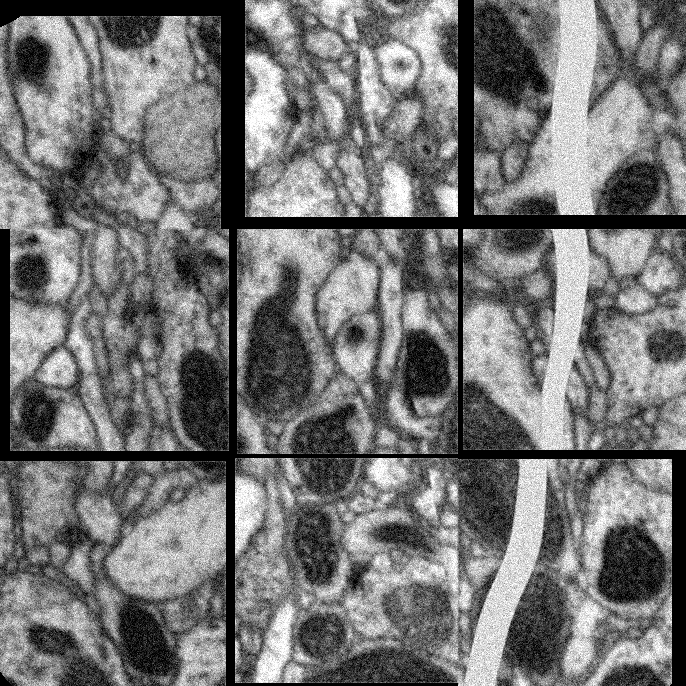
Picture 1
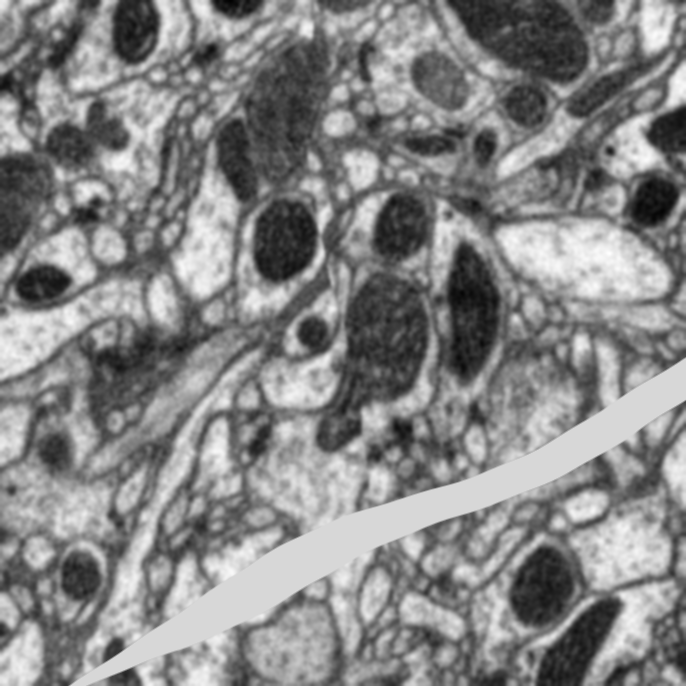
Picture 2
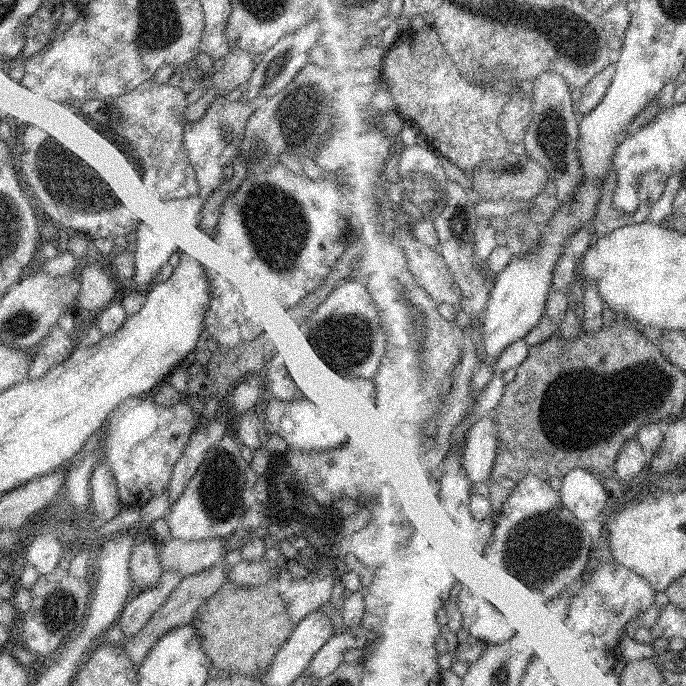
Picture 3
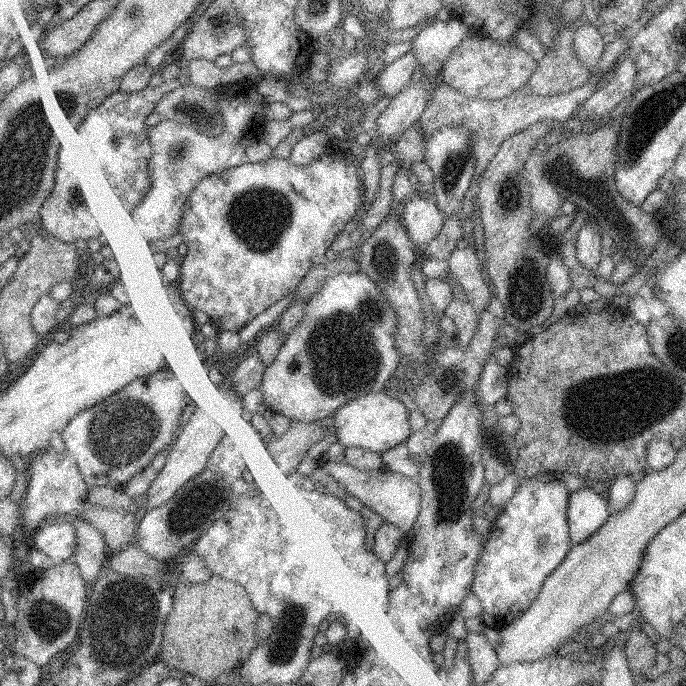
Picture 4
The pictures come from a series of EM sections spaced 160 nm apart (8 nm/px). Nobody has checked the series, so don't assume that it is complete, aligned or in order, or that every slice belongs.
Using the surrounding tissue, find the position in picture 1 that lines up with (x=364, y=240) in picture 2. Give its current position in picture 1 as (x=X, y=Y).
(x=343, y=420)

